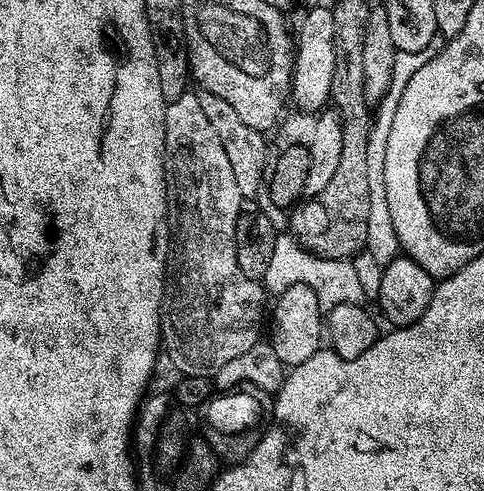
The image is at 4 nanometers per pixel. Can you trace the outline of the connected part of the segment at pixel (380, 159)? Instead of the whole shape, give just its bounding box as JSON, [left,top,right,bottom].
[365,34,446,266]

